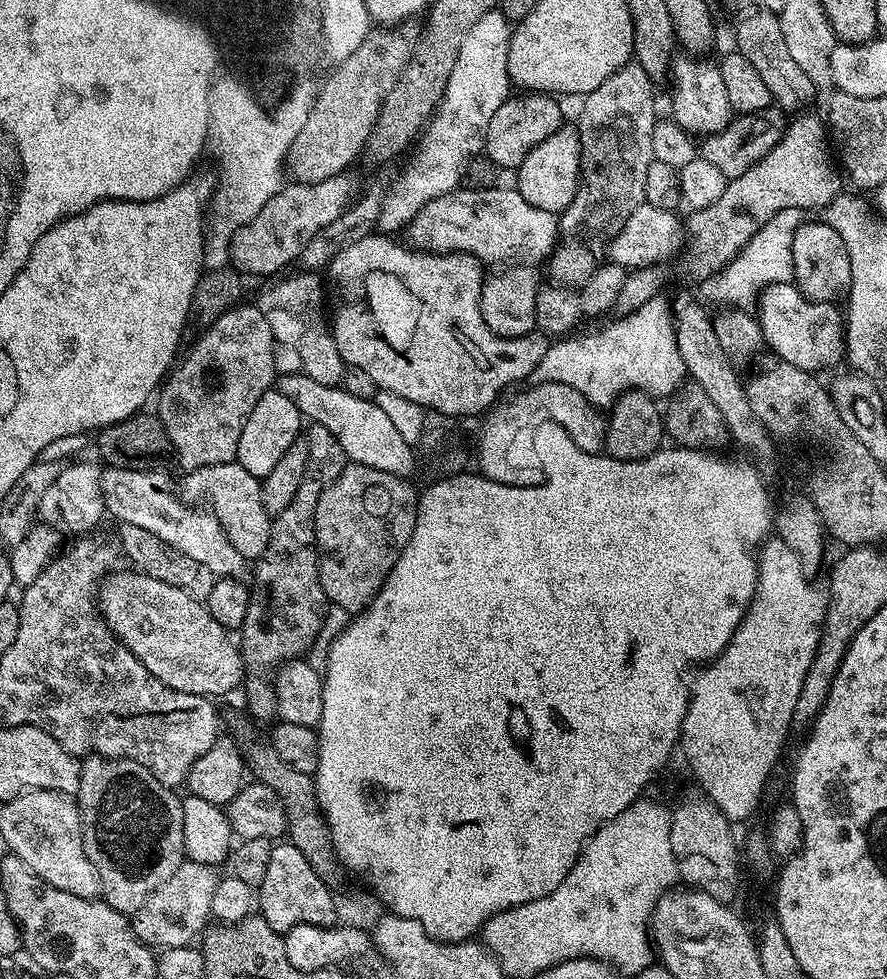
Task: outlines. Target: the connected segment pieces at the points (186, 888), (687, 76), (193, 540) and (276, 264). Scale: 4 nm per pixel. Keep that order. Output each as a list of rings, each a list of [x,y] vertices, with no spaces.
[[[190,859],[178,866],[174,874],[161,886],[157,892],[149,896],[148,901],[138,909],[131,917],[132,932],[143,944],[147,944],[153,950],[165,948],[187,948],[193,943],[192,940],[201,935],[209,927],[212,916],[211,902],[214,901],[215,886],[218,881],[217,869],[210,864],[199,864]]]
[[[680,54],[672,61],[670,81],[672,80],[671,119],[696,138],[703,138],[722,130],[734,118],[730,97],[722,83],[722,74],[715,63],[707,64],[704,58],[692,54]]]
[[[108,466],[100,477],[104,507],[109,517],[113,516],[120,524],[142,526],[142,530],[150,530],[166,546],[174,546],[178,554],[186,554],[186,558],[194,558],[194,562],[202,562],[206,570],[210,570],[217,578],[236,578],[246,567],[242,554],[234,548],[228,535],[222,530],[218,518],[211,512],[185,504],[174,491],[174,484],[168,481],[164,470],[147,468],[117,468]]]
[[[340,172],[334,178],[313,184],[289,183],[278,194],[274,194],[274,198],[270,198],[262,210],[258,210],[258,215],[251,222],[232,233],[231,267],[249,277],[275,277],[280,274],[275,272],[282,271],[287,264],[295,265],[299,261],[302,250],[306,250],[306,242],[310,242],[318,230],[330,226],[334,218],[343,214],[357,192],[356,180],[348,172]]]

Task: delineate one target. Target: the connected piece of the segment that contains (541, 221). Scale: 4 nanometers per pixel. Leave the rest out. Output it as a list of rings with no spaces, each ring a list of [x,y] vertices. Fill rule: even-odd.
[[[460,186],[456,191],[446,194],[444,197],[434,197],[432,201],[422,205],[419,210],[417,210],[416,217],[407,225],[406,233],[407,232],[407,243],[421,252],[465,252],[471,256],[478,257],[481,262],[488,266],[491,266],[491,264],[504,266],[509,262],[519,262],[529,266],[536,266],[539,265],[539,260],[540,263],[547,261],[548,257],[552,254],[553,248],[556,246],[558,239],[558,216],[557,213],[554,212],[538,210],[538,206],[530,206],[530,202],[526,202],[526,198],[522,198],[522,194],[514,186],[508,186],[508,188],[466,188],[466,186]]]

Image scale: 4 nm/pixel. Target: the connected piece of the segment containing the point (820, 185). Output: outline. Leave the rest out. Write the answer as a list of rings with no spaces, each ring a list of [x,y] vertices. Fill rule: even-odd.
[[[797,115],[797,120],[785,127],[782,138],[766,158],[754,162],[746,170],[746,174],[734,176],[729,179],[726,190],[722,190],[722,198],[714,202],[714,206],[695,209],[692,216],[686,220],[686,250],[688,253],[680,260],[680,272],[684,276],[689,276],[692,280],[704,280],[707,276],[715,277],[721,273],[725,267],[745,246],[778,214],[787,208],[798,208],[807,210],[807,208],[817,208],[823,210],[841,195],[840,180],[842,181],[842,172],[834,159],[833,149],[830,147],[830,136],[826,131],[826,124],[823,119],[816,116]]]

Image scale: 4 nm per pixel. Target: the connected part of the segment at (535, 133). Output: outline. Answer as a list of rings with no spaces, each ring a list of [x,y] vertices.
[[[512,94],[502,106],[495,111],[490,124],[483,133],[482,152],[485,152],[500,168],[515,170],[521,162],[538,146],[538,142],[546,142],[554,130],[565,123],[566,116],[560,109],[561,101],[552,94]]]

